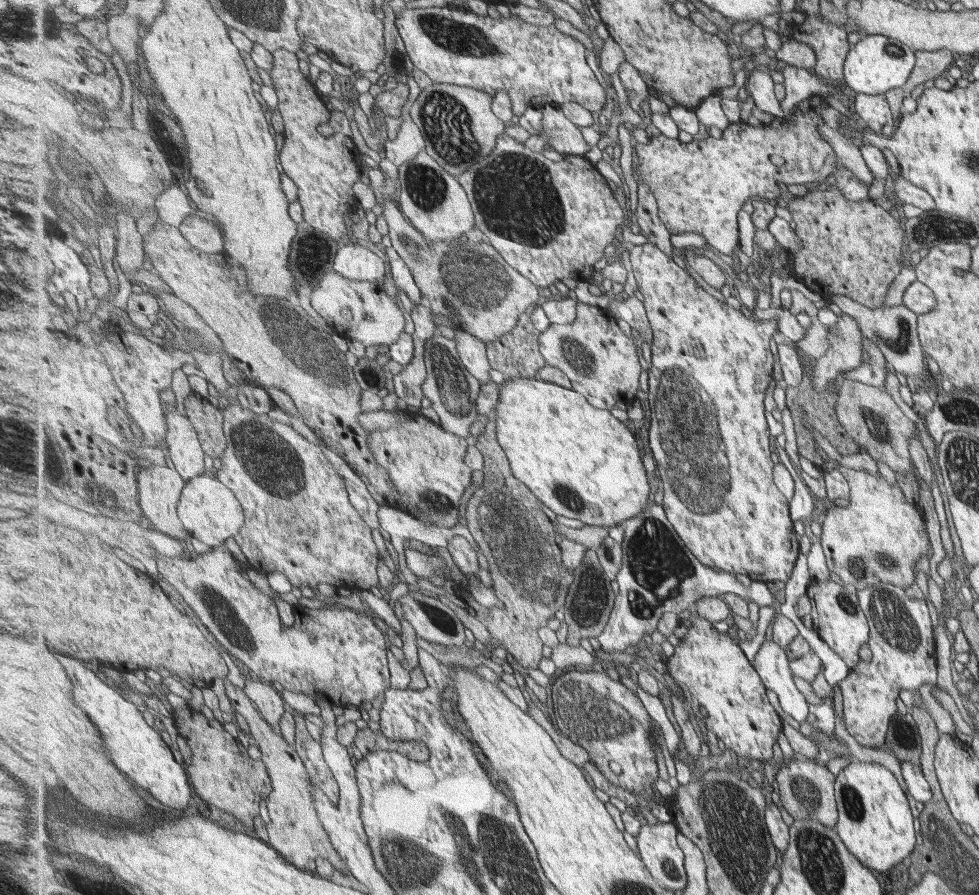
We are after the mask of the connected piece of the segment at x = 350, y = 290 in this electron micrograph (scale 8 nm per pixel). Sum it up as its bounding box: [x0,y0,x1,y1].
[312,270,408,348]

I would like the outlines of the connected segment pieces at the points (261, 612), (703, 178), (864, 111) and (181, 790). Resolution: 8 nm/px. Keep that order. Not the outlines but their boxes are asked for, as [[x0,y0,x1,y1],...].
[[156,544,392,707],[635,95,866,257],[855,93,897,134],[74,666,197,813]]

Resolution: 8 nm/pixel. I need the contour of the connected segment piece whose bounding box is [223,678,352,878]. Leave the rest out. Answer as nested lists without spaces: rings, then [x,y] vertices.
[[[228,678],[223,681],[232,707],[252,726],[253,738],[258,740],[257,744],[263,753],[262,760],[267,765],[267,770],[274,784],[274,792],[272,792],[268,802],[272,822],[266,824],[269,844],[278,849],[292,864],[305,871],[313,870],[313,862],[318,856],[321,856],[332,862],[335,868],[344,875],[352,878],[350,866],[338,854],[338,850],[336,850],[330,839],[330,833],[327,832],[319,818],[314,798],[314,789],[316,789],[314,785],[317,783],[312,778],[312,774],[308,774],[308,770],[304,766],[304,760],[300,758],[296,748],[290,746],[284,734],[277,731],[262,716],[255,702],[246,693],[245,688],[236,686]]]

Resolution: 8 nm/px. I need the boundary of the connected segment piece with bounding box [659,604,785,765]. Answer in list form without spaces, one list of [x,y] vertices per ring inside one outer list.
[[[696,604],[690,611],[693,625],[689,628],[688,635],[675,642],[675,653],[670,657],[670,663],[660,665],[659,669],[669,672],[688,698],[688,707],[693,708],[695,714],[705,719],[705,725],[716,733],[728,748],[739,756],[748,758],[750,762],[756,760],[757,764],[766,765],[766,761],[774,758],[776,744],[782,736],[782,730],[785,730],[783,717],[769,697],[770,690],[755,664],[748,660],[744,650],[740,648],[740,643],[728,633],[720,632],[710,620],[701,616]]]

